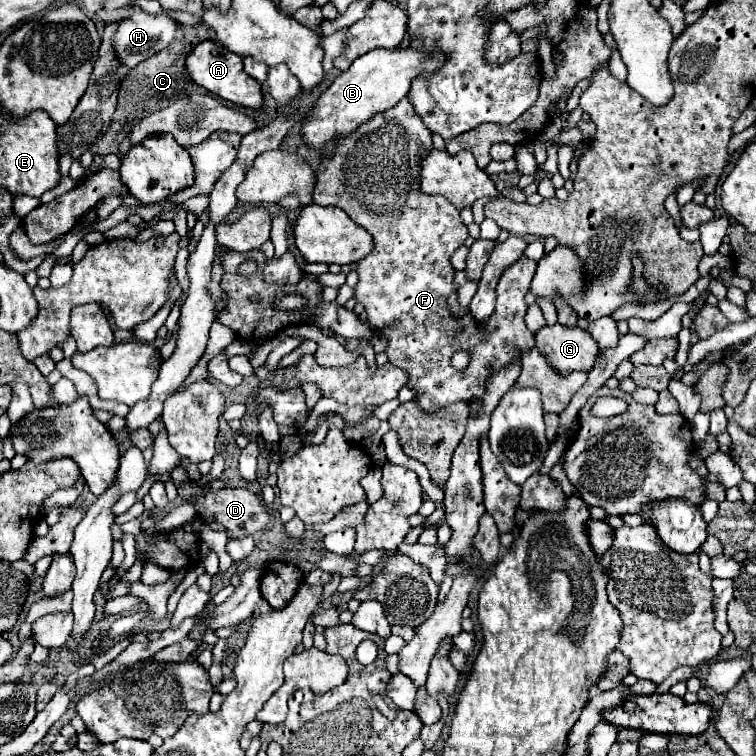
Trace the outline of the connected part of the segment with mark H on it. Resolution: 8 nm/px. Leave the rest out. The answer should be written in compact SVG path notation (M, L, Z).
M134 12L118 22L112 36L114 54L124 66L134 68L172 44L176 28L178 24L164 14L152 16L148 12Z

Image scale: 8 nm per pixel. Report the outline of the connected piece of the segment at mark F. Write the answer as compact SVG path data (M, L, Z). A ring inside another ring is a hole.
M404 96L396 106L376 114L372 120L358 126L352 134L336 138L336 148L330 154L320 156L318 182L314 190L314 202L318 206L338 206L342 208L356 224L366 228L374 238L374 248L368 256L358 262L360 282L354 288L354 296L364 304L368 312L370 326L384 334L388 340L386 354L394 366L408 370L410 382L418 396L422 410L434 412L440 406L452 402L472 402L484 394L484 378L500 370L512 358L512 350L520 346L520 352L534 346L534 334L524 322L526 302L524 296L530 290L530 282L536 274L536 262L522 256L518 264L512 264L504 270L496 287L496 307L486 330L480 334L478 322L472 318L470 310L460 308L458 294L454 286L454 268L450 264L452 252L464 244L468 230L460 220L460 212L442 196L428 196L420 190L420 162L432 150L432 134L422 124L416 114L410 98ZM458 350L470 350L472 360L466 370L458 372L450 366L450 358Z

